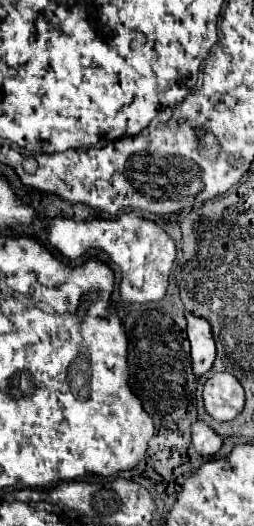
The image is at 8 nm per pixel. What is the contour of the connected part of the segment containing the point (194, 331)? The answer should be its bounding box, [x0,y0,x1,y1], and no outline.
[186,312,216,378]

